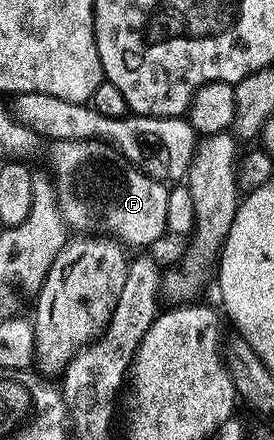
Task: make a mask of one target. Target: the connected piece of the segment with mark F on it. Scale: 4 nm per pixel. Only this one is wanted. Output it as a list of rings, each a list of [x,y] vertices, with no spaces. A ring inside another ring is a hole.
[[[98,138],[50,143],[51,172],[63,223],[83,236],[106,236],[124,247],[147,248],[167,234],[165,204],[168,187],[138,170],[111,143]]]

